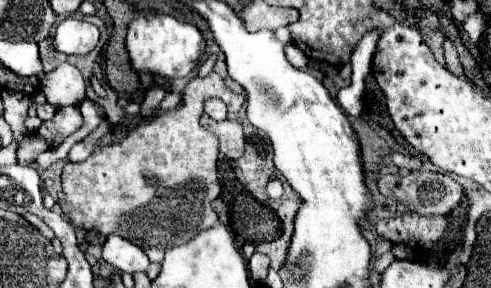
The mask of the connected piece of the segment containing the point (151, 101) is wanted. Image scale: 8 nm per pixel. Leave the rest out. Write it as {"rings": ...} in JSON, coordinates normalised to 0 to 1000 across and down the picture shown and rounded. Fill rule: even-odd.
{"rings":[[[328,302],[303,309],[299,330],[295,330],[295,351],[291,351],[291,365],[287,365],[287,406],[291,406],[291,413],[312,406],[312,399],[320,392],[324,358],[332,351],[332,337],[336,337],[336,309],[328,309]]]}

